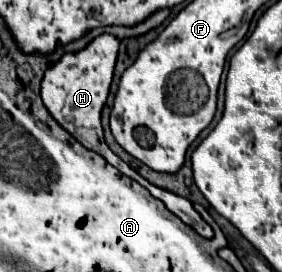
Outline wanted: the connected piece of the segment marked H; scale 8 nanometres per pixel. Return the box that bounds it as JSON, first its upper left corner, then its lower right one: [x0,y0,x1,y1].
[41,32,214,239]

